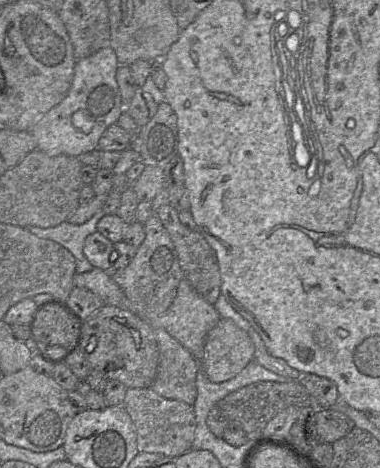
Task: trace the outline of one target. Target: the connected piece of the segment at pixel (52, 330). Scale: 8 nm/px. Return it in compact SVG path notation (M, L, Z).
M55 305L42 308L30 328L35 341L62 347L67 352L75 348L79 336L77 321Z

